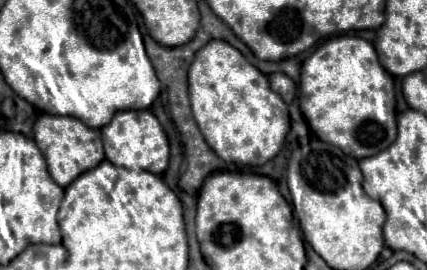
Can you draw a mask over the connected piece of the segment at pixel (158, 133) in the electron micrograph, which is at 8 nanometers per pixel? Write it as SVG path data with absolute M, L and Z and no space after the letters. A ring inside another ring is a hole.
M122 110L116 112L112 122L102 128L102 142L106 158L114 166L124 166L132 172L152 172L162 174L168 166L168 138L150 110Z

